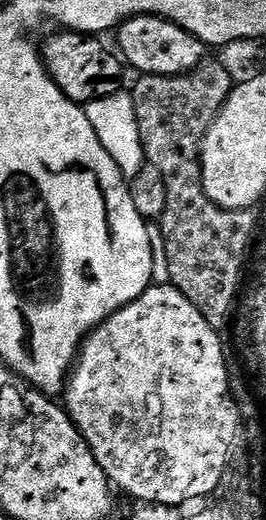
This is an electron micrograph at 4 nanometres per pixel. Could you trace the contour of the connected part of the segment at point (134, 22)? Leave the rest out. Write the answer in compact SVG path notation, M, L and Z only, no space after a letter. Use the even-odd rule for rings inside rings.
M130 17L117 30L122 60L136 69L136 74L148 77L176 77L182 73L192 73L204 64L208 46L189 31L172 21L161 17ZM123 52L123 53L122 53ZM131 64L131 65L130 65Z

